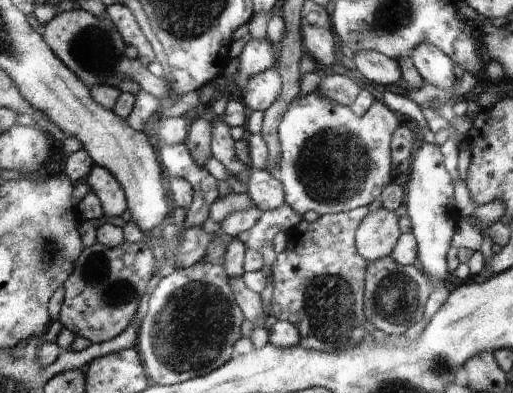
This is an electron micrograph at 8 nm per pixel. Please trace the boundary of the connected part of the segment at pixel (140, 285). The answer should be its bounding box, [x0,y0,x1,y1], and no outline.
[60,241,155,343]

